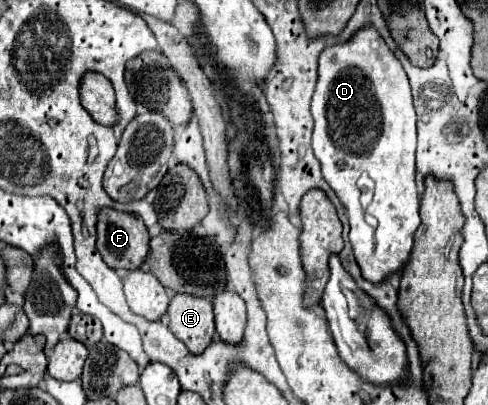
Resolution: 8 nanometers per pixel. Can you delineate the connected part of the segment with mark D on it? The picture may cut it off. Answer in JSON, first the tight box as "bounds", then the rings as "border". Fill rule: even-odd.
{"bounds":[311,25,419,281],"border":[[[363,25],[359,31],[353,33],[353,37],[349,37],[345,43],[335,43],[331,47],[325,47],[321,51],[321,57],[319,57],[319,77],[317,77],[317,85],[315,85],[315,93],[313,93],[313,99],[311,99],[311,115],[315,119],[315,129],[313,129],[313,151],[315,151],[315,157],[319,159],[321,163],[321,171],[323,171],[323,177],[325,181],[331,185],[331,189],[337,193],[337,197],[341,199],[341,203],[345,205],[347,209],[347,217],[349,217],[349,241],[353,250],[353,255],[359,267],[361,267],[361,273],[365,279],[369,281],[383,281],[391,271],[399,271],[407,261],[409,261],[410,252],[413,247],[413,235],[419,227],[419,191],[417,191],[417,185],[415,185],[415,145],[417,145],[417,129],[415,129],[415,109],[413,109],[413,99],[411,99],[411,87],[409,87],[409,79],[407,79],[407,73],[403,69],[403,65],[399,63],[399,59],[395,57],[395,53],[387,47],[387,43],[383,41],[383,37],[377,33],[377,29],[373,29],[373,25]],[[367,171],[369,177],[375,181],[375,195],[373,195],[373,201],[369,203],[367,209],[361,207],[361,201],[359,201],[359,187],[355,185],[359,175]]]}

